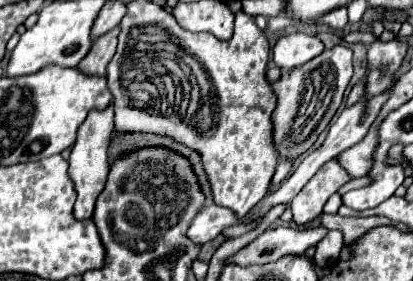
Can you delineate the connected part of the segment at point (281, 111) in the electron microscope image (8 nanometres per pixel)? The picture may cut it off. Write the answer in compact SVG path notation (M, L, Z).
M334 46L324 50L312 62L298 66L296 70L282 72L282 78L274 82L278 106L272 114L274 142L280 158L300 158L316 142L320 132L330 124L336 110L342 104L344 90L352 78L352 50L348 46Z

